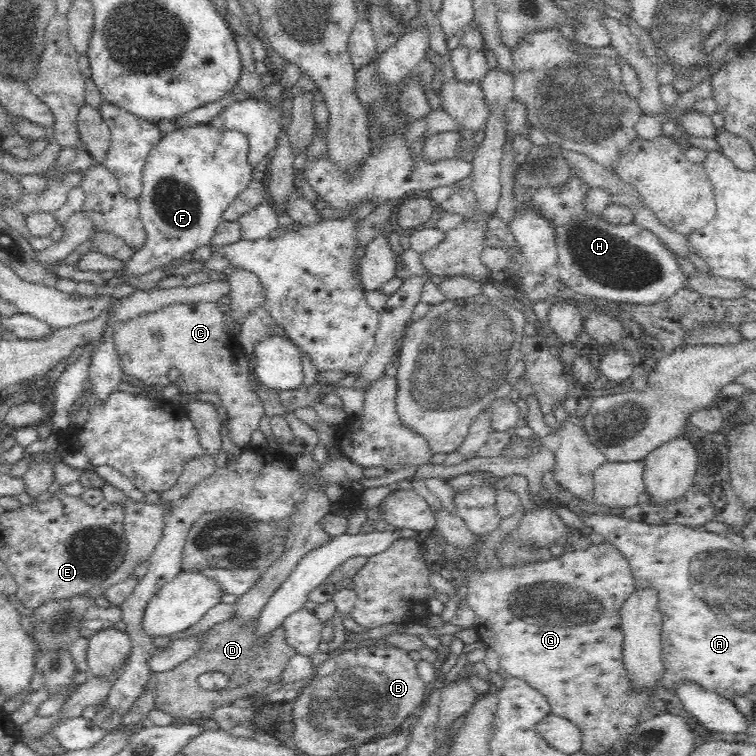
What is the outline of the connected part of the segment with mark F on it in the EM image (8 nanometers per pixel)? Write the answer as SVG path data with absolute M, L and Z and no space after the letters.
M199 124L161 136L144 164L141 194L137 199L140 221L144 226L146 244L136 251L120 271L124 277L142 276L169 261L182 259L184 254L194 252L201 246L211 245L212 238L223 221L226 208L233 204L236 196L252 184L253 167L248 163L249 140L243 132L220 129L212 125Z

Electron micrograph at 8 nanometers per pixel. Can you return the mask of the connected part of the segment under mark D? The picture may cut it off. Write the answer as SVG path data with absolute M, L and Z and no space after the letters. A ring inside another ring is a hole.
M238 617L223 620L208 629L200 650L188 657L186 662L166 672L152 673L145 690L152 689L156 693L156 709L174 718L209 719L216 708L258 695L270 684L278 683L295 651L286 643L283 625L276 629L264 646L259 646L256 624L258 619L245 625L242 625ZM212 671L230 677L226 688L207 691L200 686L199 676Z

